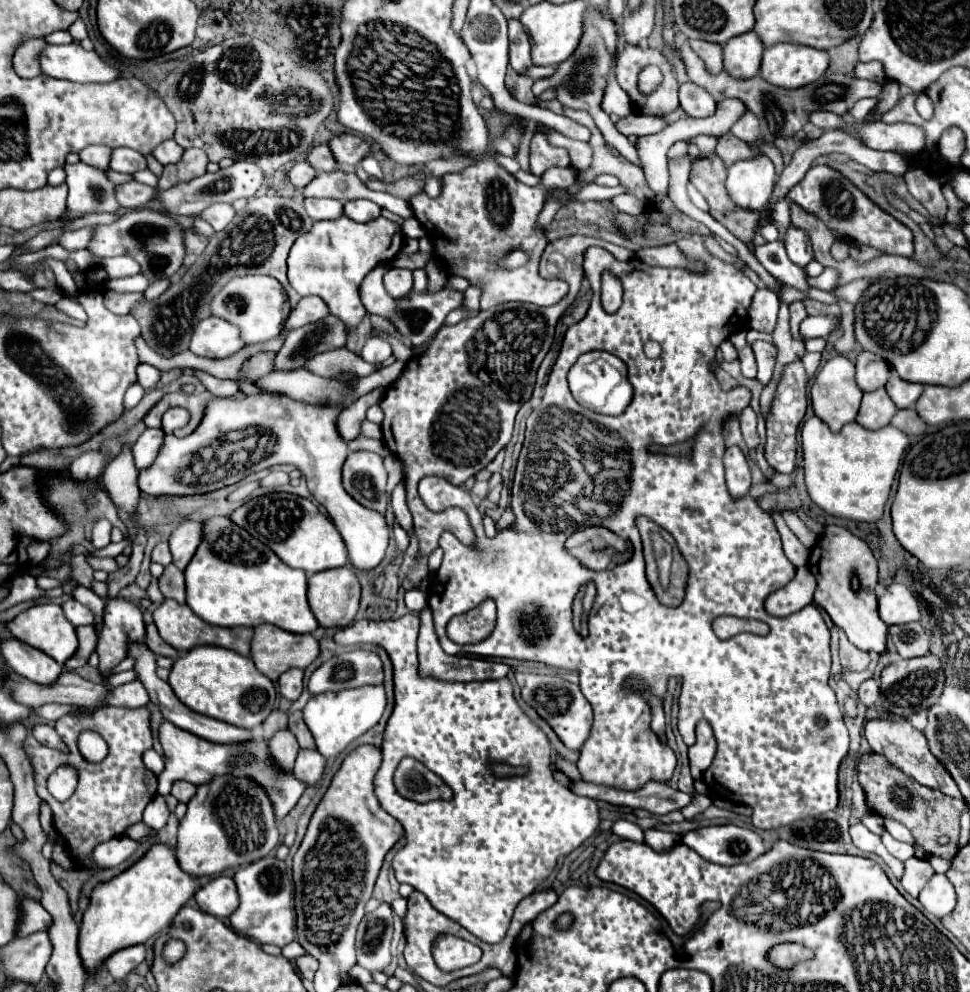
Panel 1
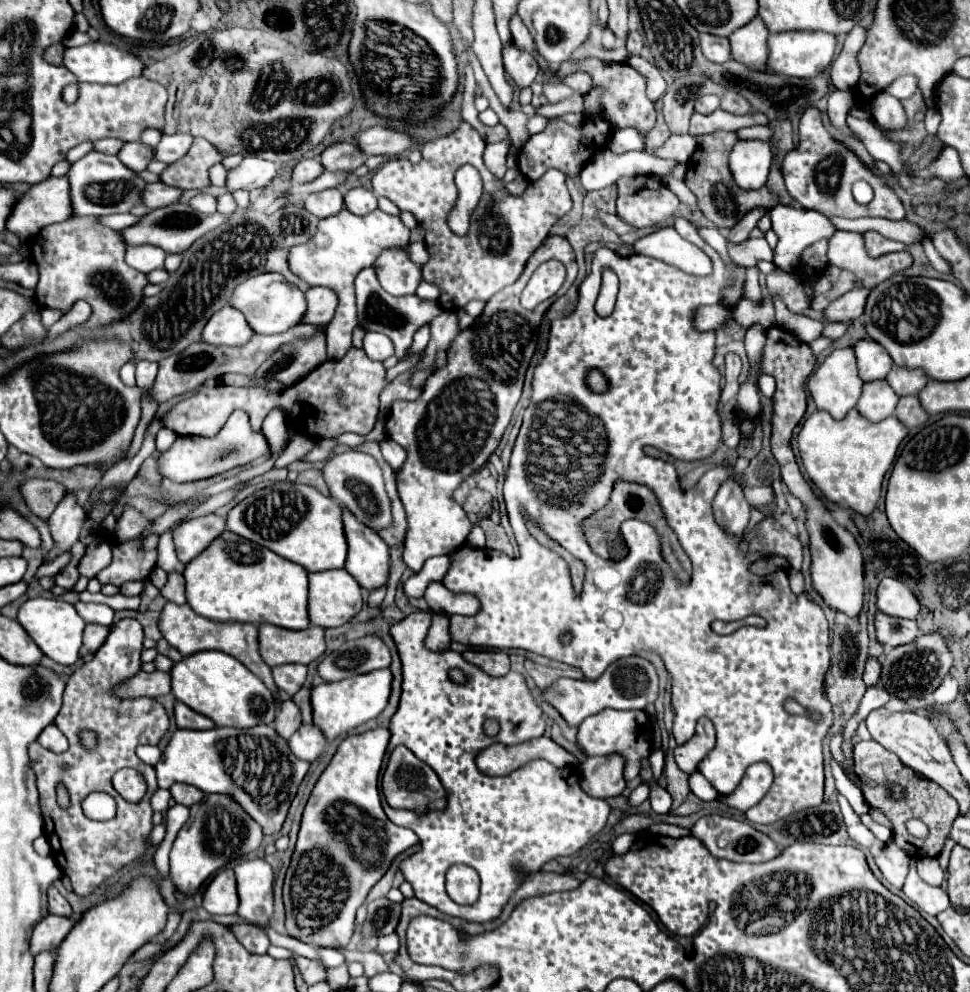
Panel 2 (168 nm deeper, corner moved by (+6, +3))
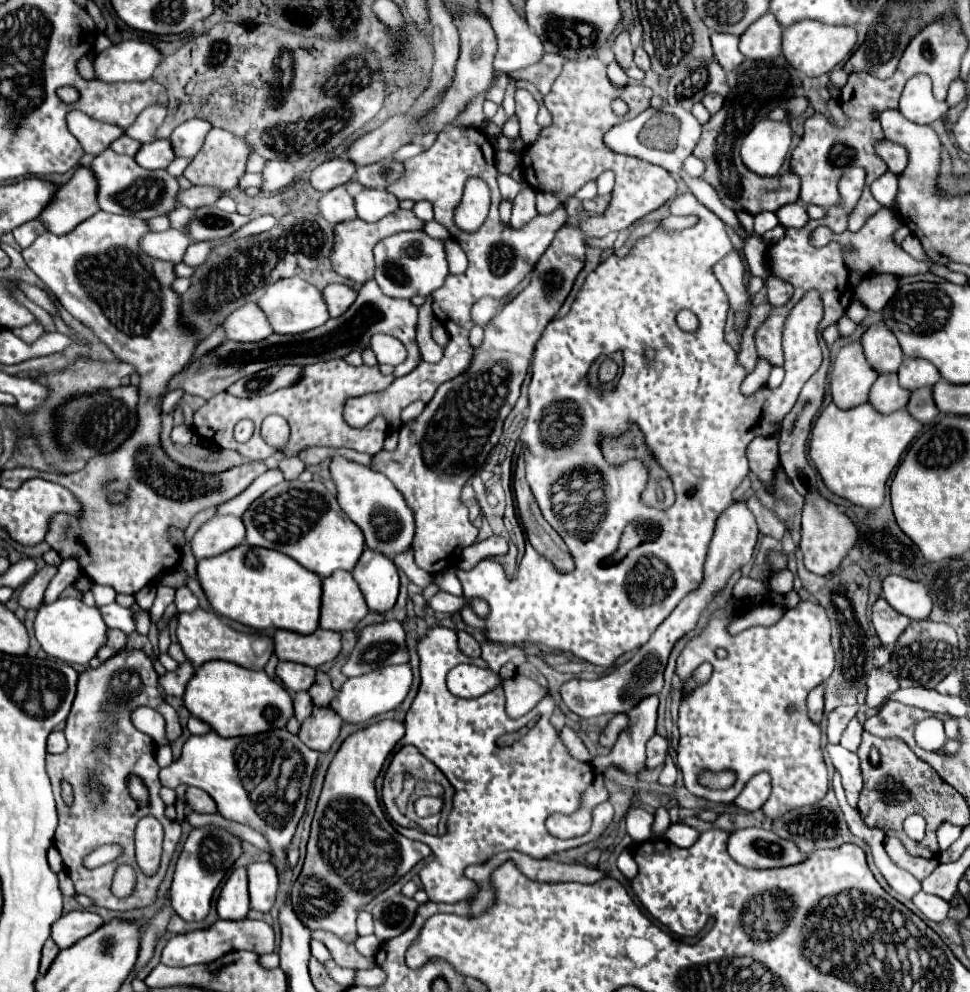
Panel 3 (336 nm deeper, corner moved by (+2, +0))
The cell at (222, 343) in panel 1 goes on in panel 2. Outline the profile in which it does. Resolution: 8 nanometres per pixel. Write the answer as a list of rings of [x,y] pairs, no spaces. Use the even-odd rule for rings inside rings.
[[[226,306],[208,320],[202,340],[208,344],[226,344],[238,346],[246,344],[254,336],[254,330],[248,326],[244,314],[234,306]]]

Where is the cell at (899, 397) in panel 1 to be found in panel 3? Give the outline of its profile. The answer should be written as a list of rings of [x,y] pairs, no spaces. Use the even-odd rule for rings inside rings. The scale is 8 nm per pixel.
[[[906,357],[902,361],[902,367],[898,369],[898,379],[900,379],[900,387],[908,391],[916,391],[920,387],[932,387],[934,383],[938,383],[940,373],[930,361]]]

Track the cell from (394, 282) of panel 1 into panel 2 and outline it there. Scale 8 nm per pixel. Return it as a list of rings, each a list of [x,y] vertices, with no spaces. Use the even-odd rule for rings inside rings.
[[[386,248],[374,262],[380,286],[392,296],[414,294],[422,282],[422,266],[414,264],[406,248]]]

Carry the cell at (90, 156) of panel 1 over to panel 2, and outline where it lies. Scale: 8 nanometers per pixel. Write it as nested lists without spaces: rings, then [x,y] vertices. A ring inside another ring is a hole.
[[[102,138],[102,140],[94,142],[94,150],[104,152],[104,154],[116,154],[122,146],[124,146],[124,142],[118,138]]]

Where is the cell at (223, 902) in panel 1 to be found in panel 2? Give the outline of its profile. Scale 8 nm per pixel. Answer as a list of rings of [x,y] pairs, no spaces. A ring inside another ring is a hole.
[[[224,868],[212,878],[212,882],[206,886],[202,906],[210,914],[236,914],[238,892],[232,868]]]

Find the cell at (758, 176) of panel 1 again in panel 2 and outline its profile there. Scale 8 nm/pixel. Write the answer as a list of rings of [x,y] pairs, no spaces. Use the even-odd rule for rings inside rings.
[[[738,140],[730,152],[730,170],[740,188],[758,190],[766,184],[772,166],[772,148],[764,140]]]

